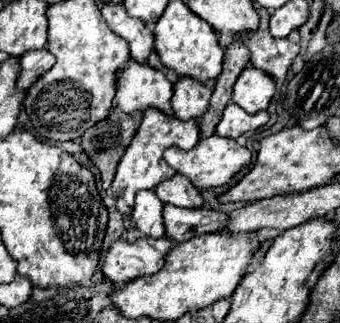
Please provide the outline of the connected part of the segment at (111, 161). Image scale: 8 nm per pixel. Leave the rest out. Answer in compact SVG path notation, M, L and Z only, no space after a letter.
M111 108L111 114L99 120L81 136L81 146L89 154L89 160L97 164L103 180L103 188L109 188L117 164L125 154L131 138L141 122L141 112L125 114L119 108Z

